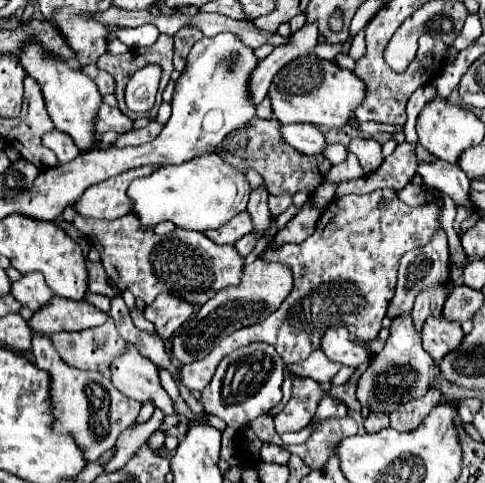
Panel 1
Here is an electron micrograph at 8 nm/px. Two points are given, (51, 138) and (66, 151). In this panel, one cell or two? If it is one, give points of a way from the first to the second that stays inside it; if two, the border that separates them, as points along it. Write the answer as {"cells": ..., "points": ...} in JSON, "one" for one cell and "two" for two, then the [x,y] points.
{"cells":"one","points":[[68,144]]}

